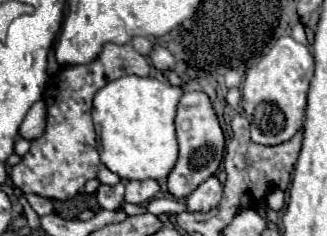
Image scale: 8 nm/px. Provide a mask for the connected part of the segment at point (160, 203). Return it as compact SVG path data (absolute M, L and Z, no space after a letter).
M165 196L165 198L153 198L149 204L147 204L147 210L155 216L159 214L181 214L183 210L187 210L187 204L185 200L177 200L177 198L171 198L171 196Z

